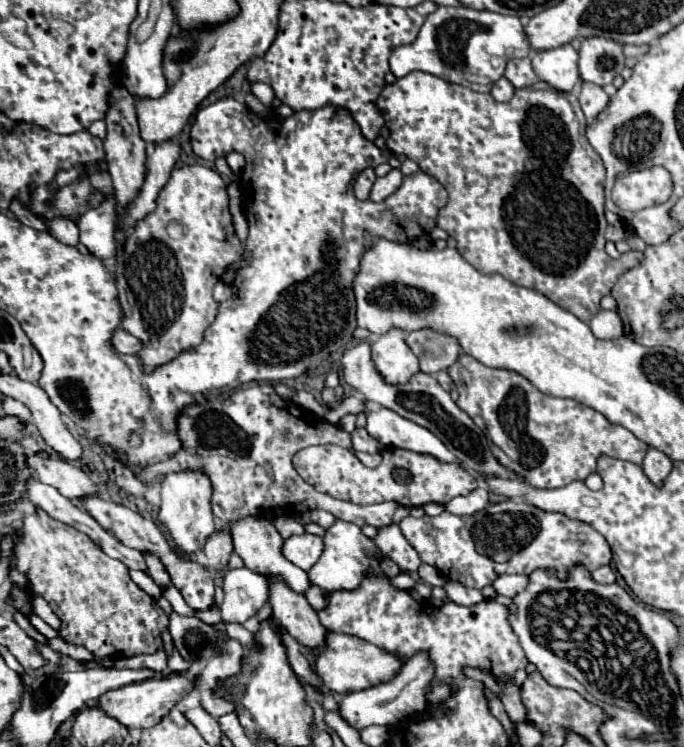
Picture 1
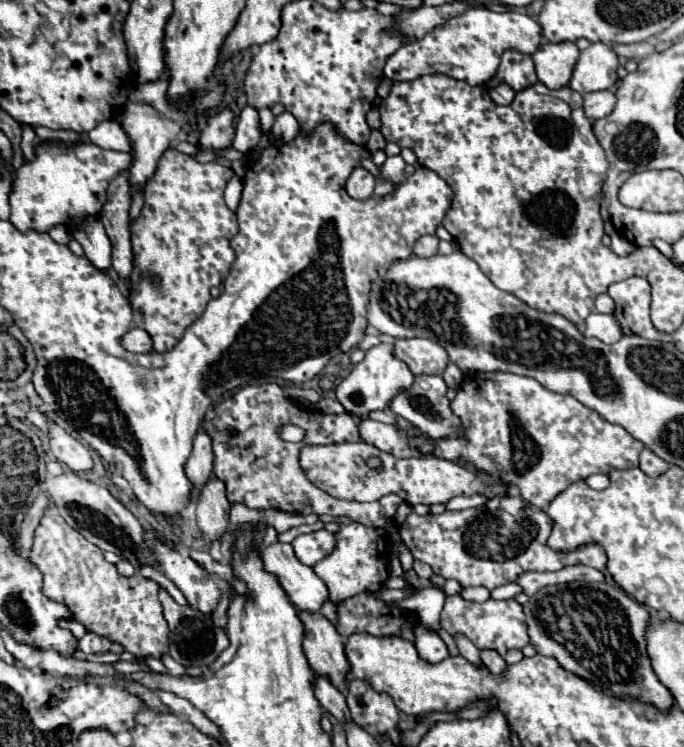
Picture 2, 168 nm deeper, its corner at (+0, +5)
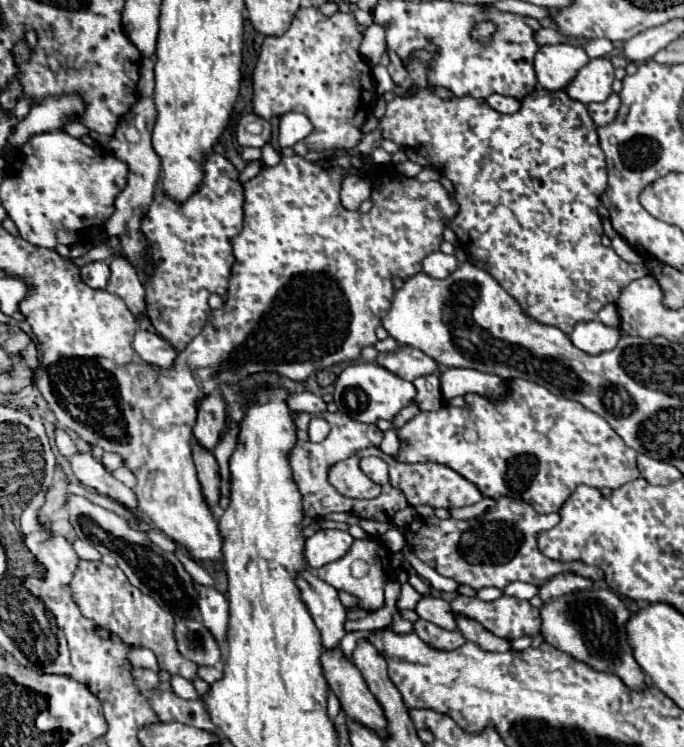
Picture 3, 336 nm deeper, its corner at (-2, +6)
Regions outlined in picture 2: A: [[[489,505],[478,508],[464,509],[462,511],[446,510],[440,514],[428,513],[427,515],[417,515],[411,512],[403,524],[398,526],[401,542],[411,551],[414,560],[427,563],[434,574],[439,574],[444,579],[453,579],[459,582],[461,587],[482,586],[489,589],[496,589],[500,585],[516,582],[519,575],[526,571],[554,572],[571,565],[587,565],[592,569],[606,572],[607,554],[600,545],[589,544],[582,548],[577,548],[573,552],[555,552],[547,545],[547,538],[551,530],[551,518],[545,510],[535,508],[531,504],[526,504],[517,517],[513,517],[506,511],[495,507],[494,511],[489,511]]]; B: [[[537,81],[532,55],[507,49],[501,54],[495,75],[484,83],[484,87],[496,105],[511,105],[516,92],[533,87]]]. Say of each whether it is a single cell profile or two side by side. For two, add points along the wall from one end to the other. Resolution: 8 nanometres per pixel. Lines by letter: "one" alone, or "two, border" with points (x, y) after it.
A: one
B: two, border (488, 90), (497, 84), (506, 83), (515, 92)

